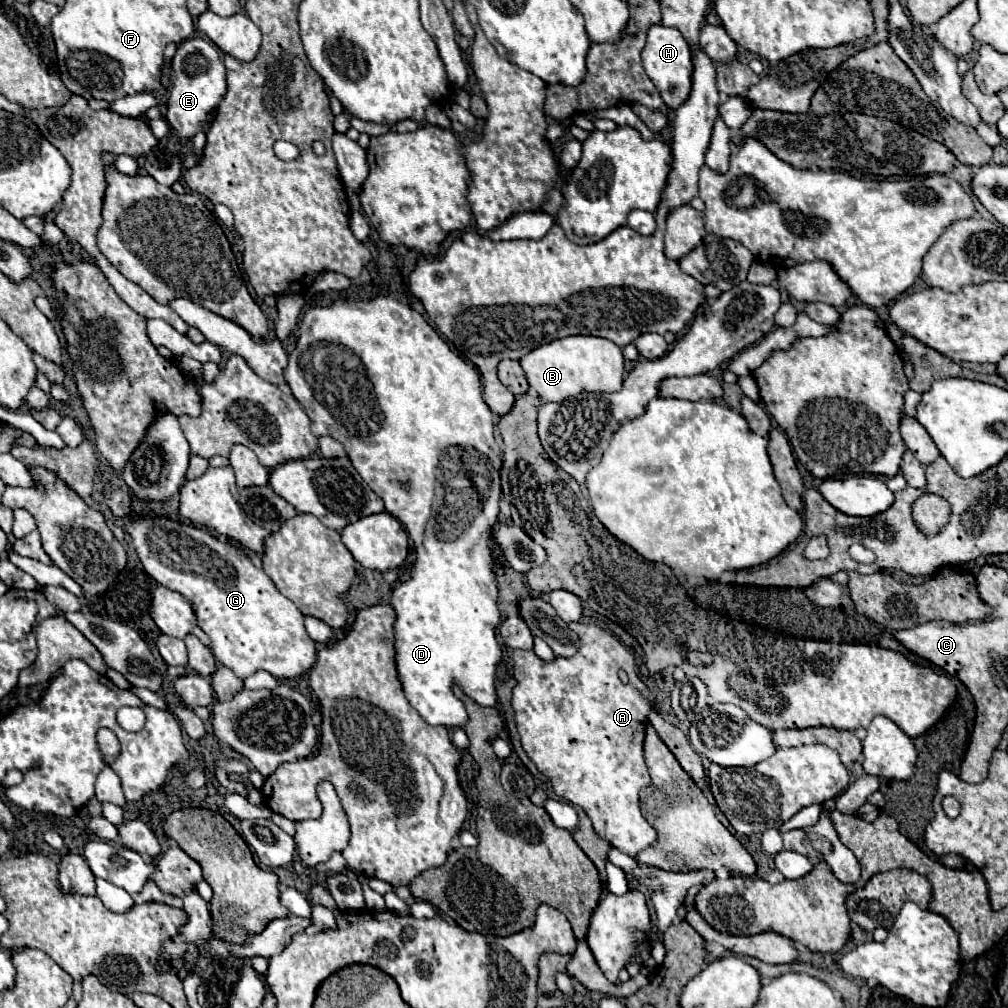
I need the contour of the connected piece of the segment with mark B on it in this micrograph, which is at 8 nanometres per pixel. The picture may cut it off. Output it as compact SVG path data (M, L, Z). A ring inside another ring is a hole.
M565 336L539 346L525 354L519 364L529 380L529 386L543 402L563 402L585 392L619 392L623 384L623 352L617 344L599 336Z

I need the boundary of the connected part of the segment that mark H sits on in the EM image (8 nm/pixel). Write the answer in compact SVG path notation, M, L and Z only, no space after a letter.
M651 26L647 32L647 44L643 48L643 64L645 64L645 72L651 78L651 82L655 84L655 88L659 90L661 98L665 100L665 104L671 110L677 110L691 92L691 76L693 76L693 52L689 48L689 42L681 36L681 32L677 28L669 28L669 26Z

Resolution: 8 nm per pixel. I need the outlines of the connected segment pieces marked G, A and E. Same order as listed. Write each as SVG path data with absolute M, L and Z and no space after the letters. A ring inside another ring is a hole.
M121 486L109 490L105 504L129 532L145 572L193 604L197 624L211 638L211 650L223 666L231 668L239 678L247 678L257 670L267 670L275 678L297 678L313 668L317 650L305 632L303 614L233 544L213 536L207 528L169 516L133 514L131 494Z
M573 622L569 628L579 636L579 650L571 658L557 656L555 660L541 660L533 650L513 650L513 678L517 680L517 686L513 688L511 704L521 744L537 770L551 780L555 794L585 810L597 836L619 848L623 854L635 856L657 838L657 832L647 824L639 808L639 792L651 784L643 756L643 742L645 720L651 712L653 696L637 676L631 652L617 638L593 624ZM619 670L629 674L629 684L619 680Z
M187 38L177 46L171 60L171 88L167 90L167 122L181 136L189 140L195 132L211 118L211 110L217 108L225 94L225 64L219 56L217 46L205 38ZM177 126L177 128L175 128Z

